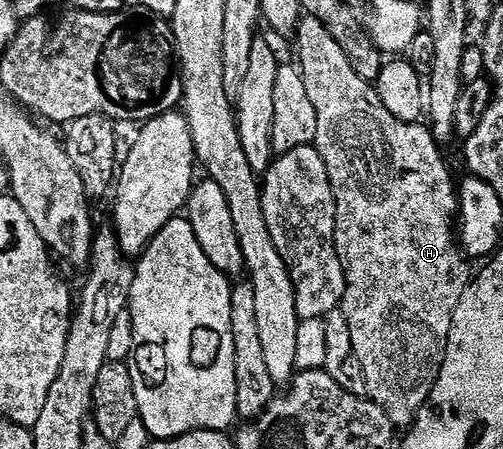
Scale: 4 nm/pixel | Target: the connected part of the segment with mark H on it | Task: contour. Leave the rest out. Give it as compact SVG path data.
M301 16L294 40L300 47L298 64L300 72L304 75L306 92L310 94L310 103L314 103L314 107L318 111L318 131L314 144L324 156L324 162L336 192L336 250L340 253L344 271L348 275L348 286L344 292L342 308L350 323L350 339L354 339L354 351L366 371L367 396L384 408L386 415L392 420L393 426L408 427L411 426L418 411L426 403L434 383L440 377L442 367L446 364L452 316L474 277L474 269L468 266L469 258L462 252L457 234L454 232L454 214L458 209L458 185L455 180L452 182L452 173L448 170L443 155L440 154L441 146L433 137L431 128L424 123L403 121L390 115L390 111L386 111L382 99L376 93L375 84L362 79L362 75L358 75L358 71L354 71L350 59L346 59L346 51L342 51L342 47L338 47L338 39L334 39L334 35L330 35L330 31L326 31L326 27L317 17Z

